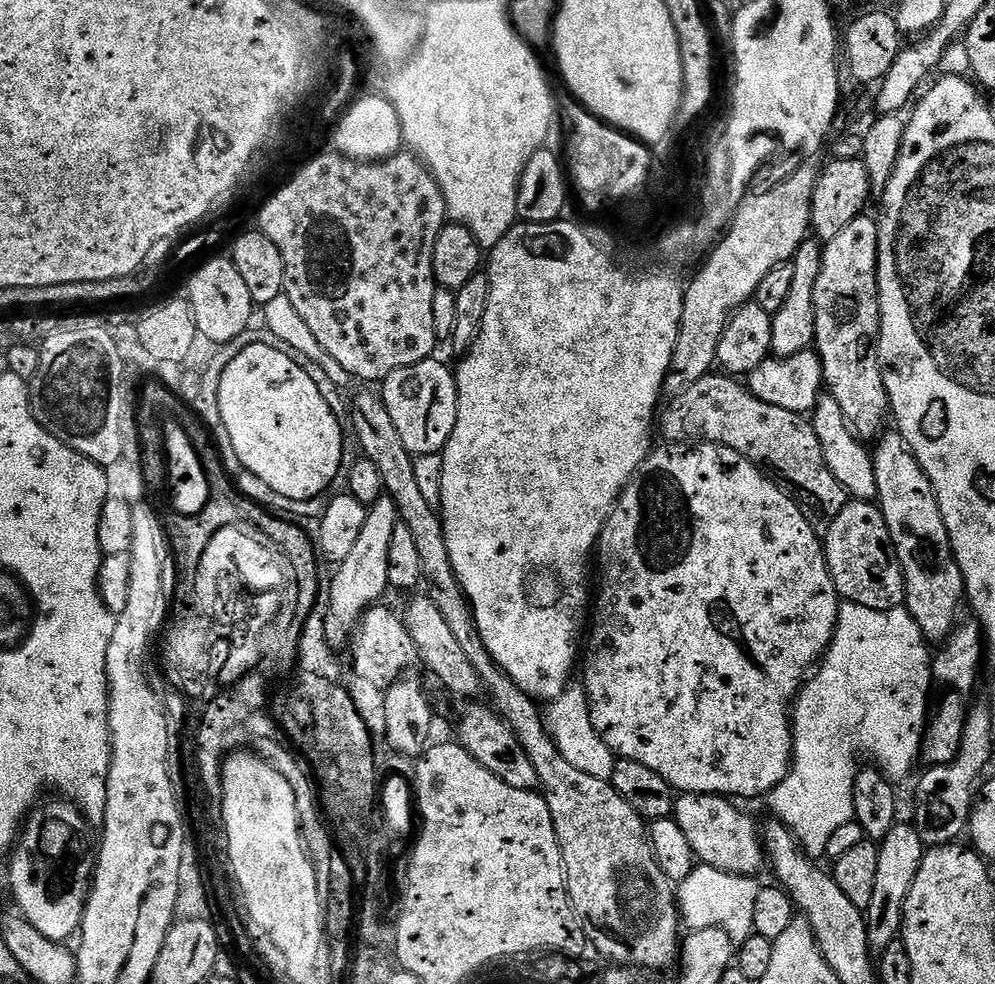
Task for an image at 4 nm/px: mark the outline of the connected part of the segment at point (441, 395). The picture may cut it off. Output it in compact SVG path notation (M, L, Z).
M437 358L420 360L394 370L382 381L382 397L390 419L402 440L402 446L413 457L443 453L452 439L458 418L458 390L453 369Z

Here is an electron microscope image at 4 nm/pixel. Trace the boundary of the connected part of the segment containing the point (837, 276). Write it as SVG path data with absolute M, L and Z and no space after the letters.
M868 214L855 216L833 240L827 241L813 288L815 351L823 364L823 383L842 406L857 437L872 442L881 435L880 419L889 411L888 391L880 362L880 295L876 281L879 223Z

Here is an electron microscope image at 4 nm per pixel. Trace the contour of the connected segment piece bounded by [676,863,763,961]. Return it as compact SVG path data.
M711 863L695 865L677 885L677 905L681 913L688 914L694 910L704 912L702 926L722 933L720 940L728 944L728 956L735 961L750 936L755 933L753 926L754 903L758 900L763 885L756 876L727 873Z

